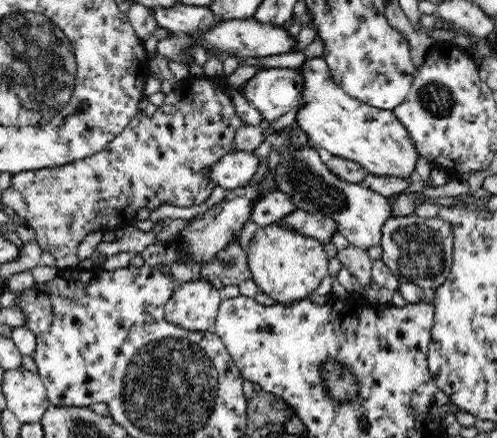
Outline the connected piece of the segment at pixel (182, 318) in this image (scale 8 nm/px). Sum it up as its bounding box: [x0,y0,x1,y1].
[164,280,223,331]

